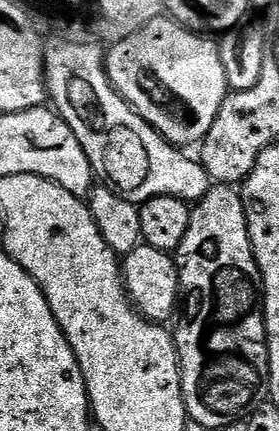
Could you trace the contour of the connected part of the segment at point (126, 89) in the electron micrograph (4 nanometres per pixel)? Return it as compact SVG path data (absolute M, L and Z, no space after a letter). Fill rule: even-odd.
M159 18L130 37L117 41L111 47L114 49L105 53L106 79L111 89L170 145L201 145L208 130L212 130L212 122L216 122L216 114L220 114L220 106L226 101L228 85L222 54L219 45L210 40L213 39L209 35L192 32L173 18Z

